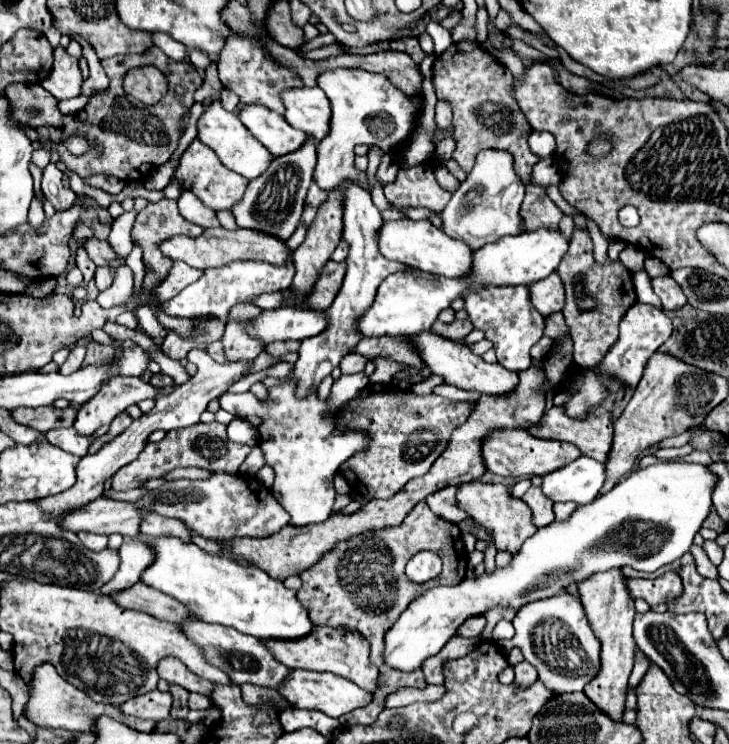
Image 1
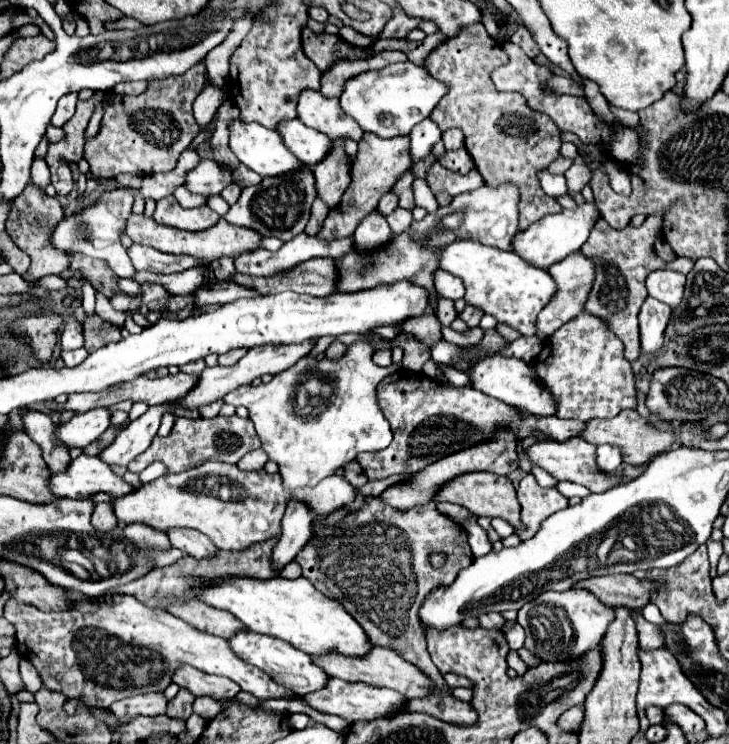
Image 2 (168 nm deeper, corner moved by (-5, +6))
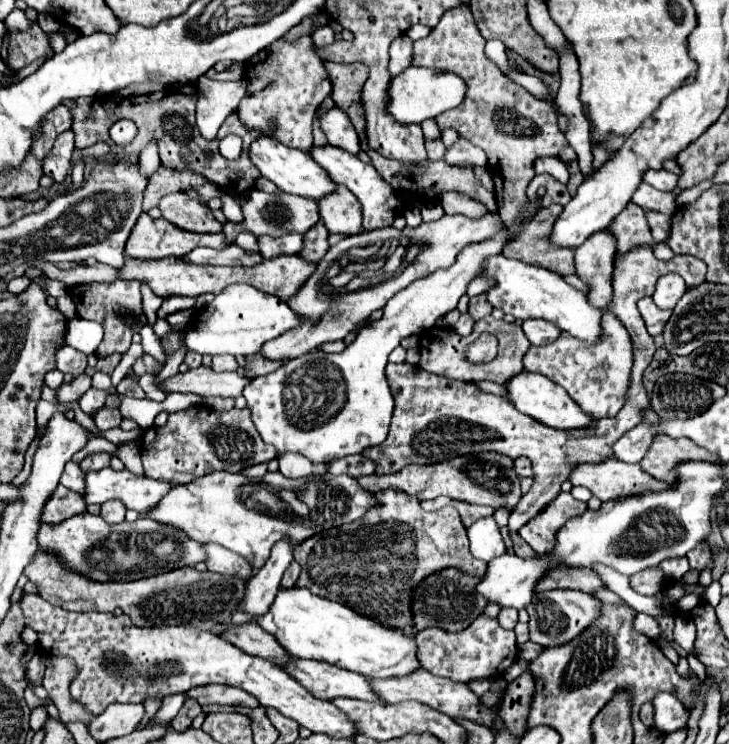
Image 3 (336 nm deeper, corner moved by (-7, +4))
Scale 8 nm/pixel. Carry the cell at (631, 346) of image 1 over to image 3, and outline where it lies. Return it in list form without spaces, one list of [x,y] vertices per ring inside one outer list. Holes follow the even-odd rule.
[[[643,298],[637,302],[637,308],[645,320],[645,326],[647,326],[647,332],[655,338],[663,332],[663,326],[665,326],[665,320],[671,316],[671,310],[663,310],[659,308],[651,298]]]

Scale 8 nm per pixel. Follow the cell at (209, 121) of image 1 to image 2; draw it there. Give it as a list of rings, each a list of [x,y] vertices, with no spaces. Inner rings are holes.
[[[235,120],[235,122],[231,122],[229,132],[231,132],[229,146],[231,146],[233,154],[239,158],[239,162],[249,166],[253,172],[261,174],[263,178],[267,178],[267,176],[283,176],[283,174],[291,174],[291,172],[303,170],[301,160],[297,160],[297,156],[293,156],[285,148],[285,144],[281,142],[281,136],[275,130],[261,128],[261,124],[255,124],[255,122],[245,124],[241,120]]]

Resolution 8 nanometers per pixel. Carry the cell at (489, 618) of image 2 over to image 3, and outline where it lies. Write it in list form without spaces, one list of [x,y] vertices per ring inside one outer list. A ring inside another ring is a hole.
[[[503,608],[497,616],[499,620],[499,626],[505,628],[505,630],[513,630],[515,624],[517,624],[517,610],[511,610],[511,608]]]

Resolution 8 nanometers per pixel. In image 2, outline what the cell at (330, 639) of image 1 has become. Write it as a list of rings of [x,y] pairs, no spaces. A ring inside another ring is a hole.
[[[375,646],[365,658],[345,658],[339,654],[327,654],[323,658],[313,658],[313,662],[317,666],[321,666],[329,676],[341,678],[345,682],[363,682],[363,684],[377,686],[377,688],[391,688],[391,690],[405,694],[407,698],[423,698],[433,692],[431,678],[427,674],[423,674],[411,662],[403,660],[401,654],[397,654],[395,650],[389,650],[389,648]]]

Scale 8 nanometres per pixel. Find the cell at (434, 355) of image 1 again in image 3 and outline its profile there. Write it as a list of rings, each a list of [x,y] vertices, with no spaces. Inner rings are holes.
[[[519,372],[515,374],[513,378],[509,378],[505,384],[505,396],[507,400],[523,414],[543,422],[545,426],[551,426],[551,428],[559,428],[559,430],[573,430],[573,428],[587,428],[591,424],[591,418],[569,398],[569,394],[559,388],[555,382],[551,382],[549,378],[541,376],[541,374],[535,374],[535,372]]]

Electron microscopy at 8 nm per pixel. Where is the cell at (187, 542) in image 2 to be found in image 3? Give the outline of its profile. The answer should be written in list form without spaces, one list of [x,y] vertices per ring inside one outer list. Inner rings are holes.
[[[203,544],[203,548],[207,554],[207,558],[205,558],[207,570],[217,572],[217,574],[235,574],[235,576],[247,578],[247,580],[253,576],[251,564],[243,556],[227,550],[219,544]]]

